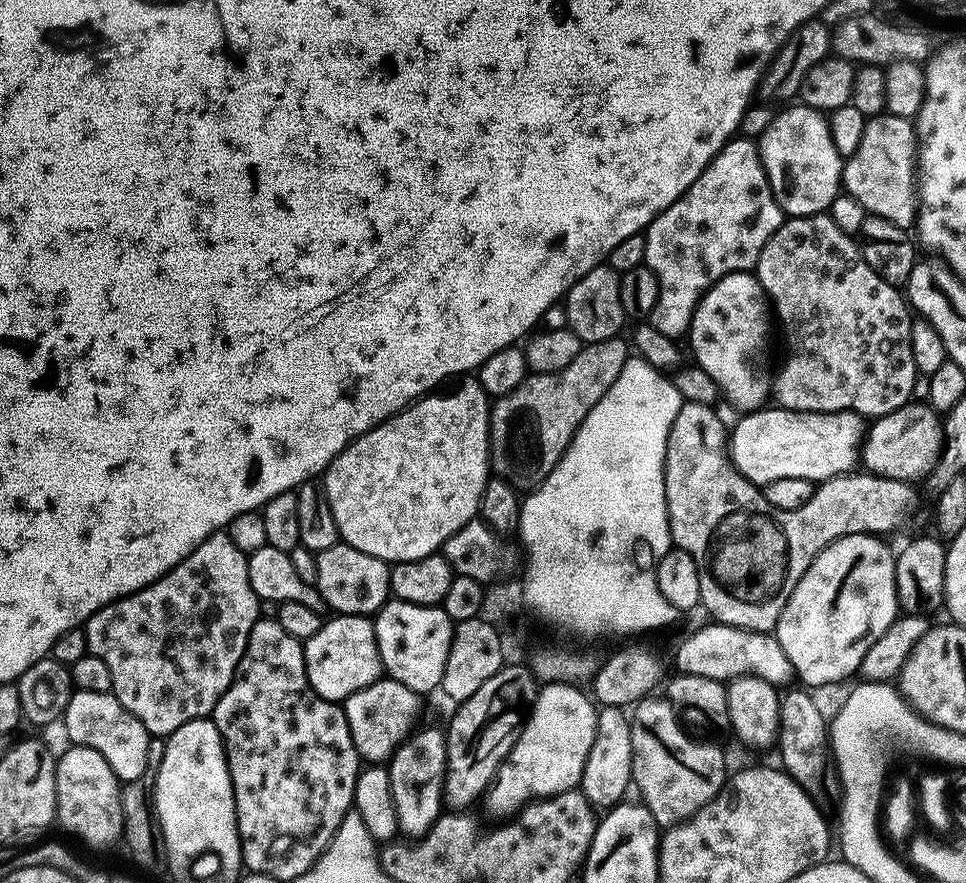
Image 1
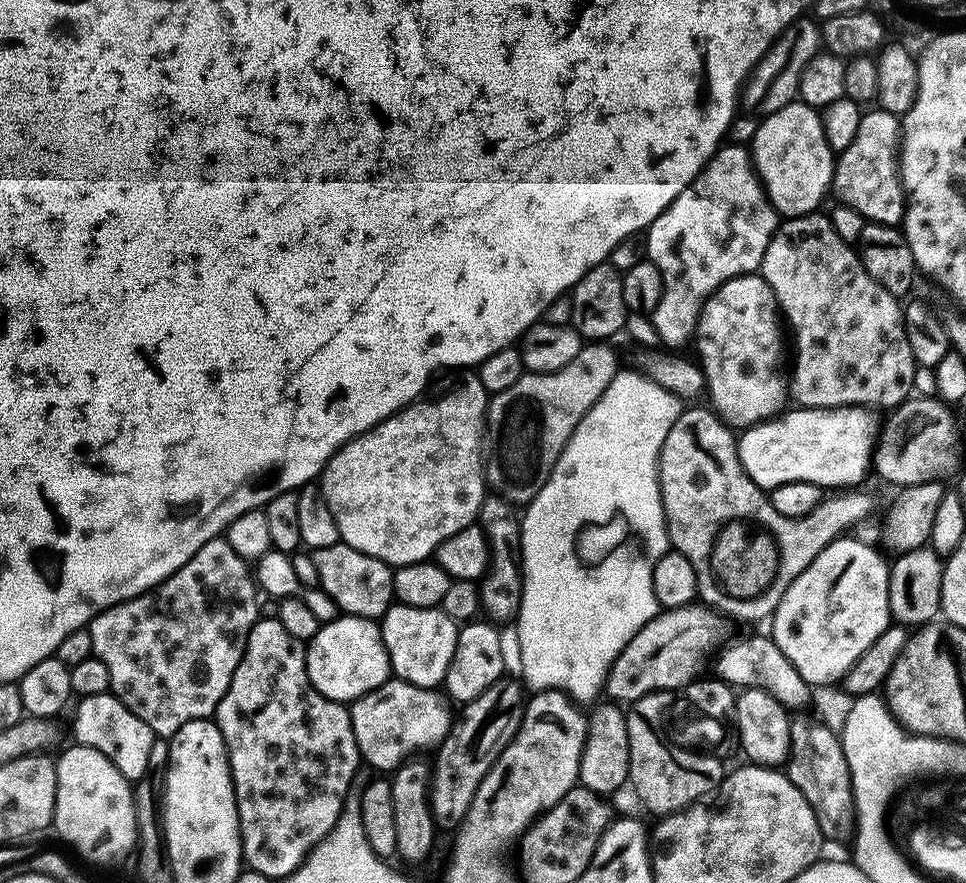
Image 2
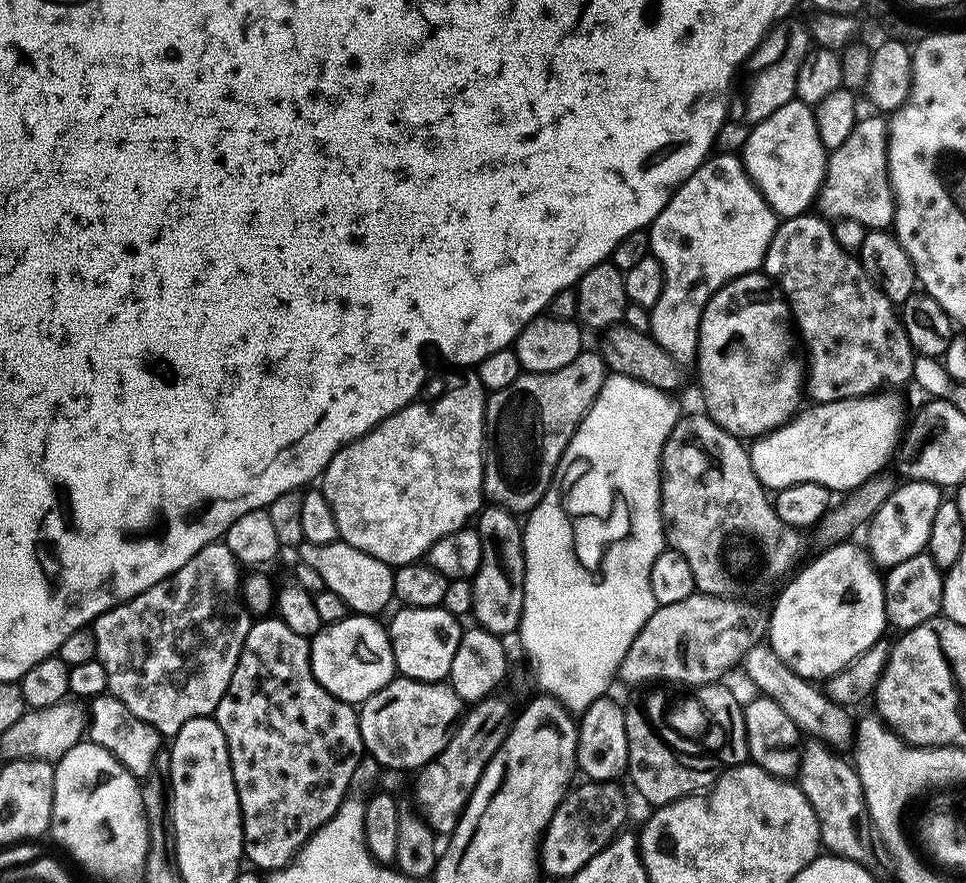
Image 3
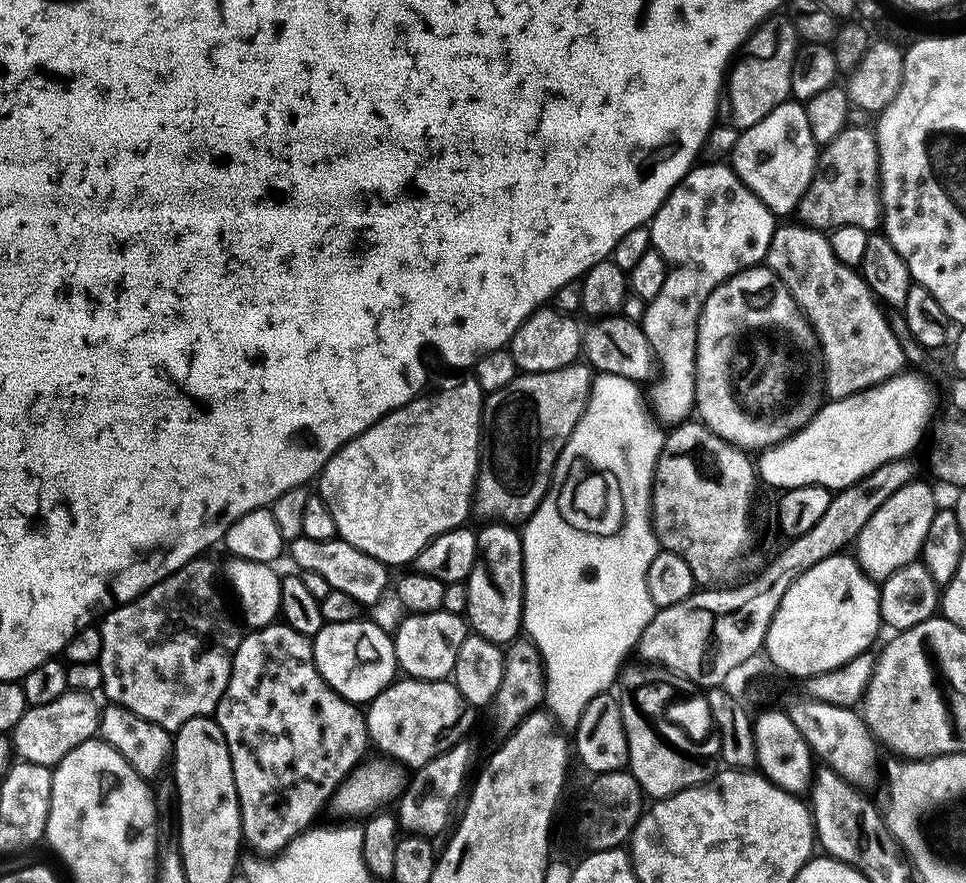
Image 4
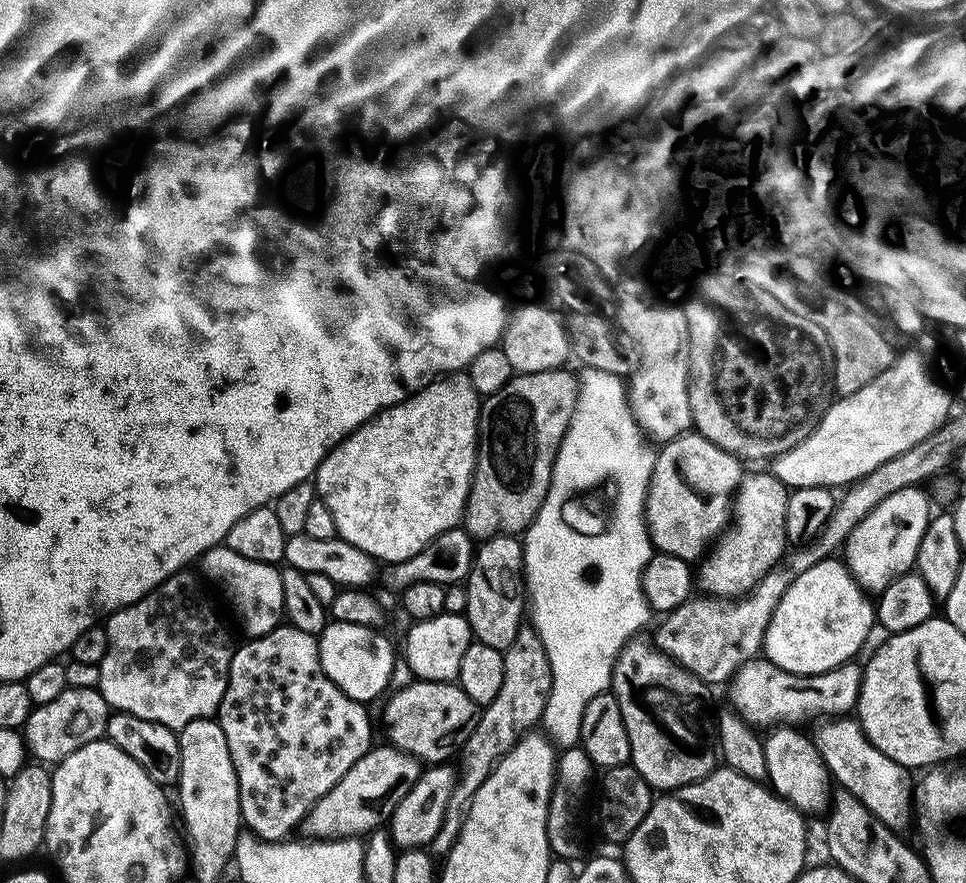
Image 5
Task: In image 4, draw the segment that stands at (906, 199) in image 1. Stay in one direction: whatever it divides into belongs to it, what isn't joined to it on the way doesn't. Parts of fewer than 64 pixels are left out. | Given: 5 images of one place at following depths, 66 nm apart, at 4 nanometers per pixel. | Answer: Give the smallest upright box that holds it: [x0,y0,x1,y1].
[799,126,882,230]

